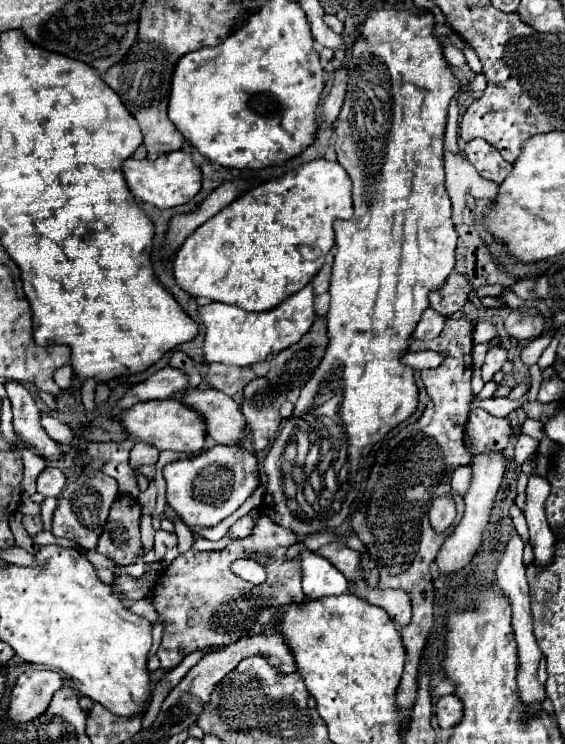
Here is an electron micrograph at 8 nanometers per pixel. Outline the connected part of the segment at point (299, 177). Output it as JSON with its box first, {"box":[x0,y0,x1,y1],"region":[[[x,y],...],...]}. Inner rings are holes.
{"box":[174,159,352,311],"region":[[[314,159],[296,175],[262,183],[246,195],[224,207],[218,215],[200,225],[180,247],[174,259],[174,277],[178,285],[194,297],[238,305],[244,311],[270,311],[282,299],[306,287],[324,265],[326,253],[334,245],[334,221],[352,219],[352,181],[340,163]],[[302,247],[316,249],[316,255],[302,253]]]}

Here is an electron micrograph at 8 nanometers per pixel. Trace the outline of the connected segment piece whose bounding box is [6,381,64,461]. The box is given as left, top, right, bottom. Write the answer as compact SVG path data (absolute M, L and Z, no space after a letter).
M8 381L6 391L8 391L8 399L12 403L14 431L24 441L28 441L36 449L40 449L44 459L48 459L48 461L62 459L64 455L60 453L60 445L56 441L52 441L40 425L40 411L36 407L34 397L30 395L30 391L18 381Z

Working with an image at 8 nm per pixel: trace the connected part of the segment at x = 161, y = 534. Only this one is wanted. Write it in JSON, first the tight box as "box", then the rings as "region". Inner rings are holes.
{"box":[154,531,177,555],"region":[[[158,531],[154,537],[154,551],[156,555],[164,555],[170,547],[177,545],[177,536],[172,535],[172,533],[166,533],[166,531]]]}

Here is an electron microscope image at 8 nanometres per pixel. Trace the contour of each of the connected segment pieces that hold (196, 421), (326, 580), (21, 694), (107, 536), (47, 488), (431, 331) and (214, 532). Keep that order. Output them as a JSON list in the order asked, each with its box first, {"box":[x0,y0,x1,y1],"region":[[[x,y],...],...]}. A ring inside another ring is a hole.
[{"box":[120,399,206,453],"region":[[[178,399],[164,401],[146,401],[136,403],[124,415],[120,415],[126,431],[140,441],[152,443],[158,451],[176,451],[176,453],[200,453],[206,441],[206,423],[204,417]]]},{"box":[300,549,350,599],"region":[[[302,549],[300,551],[300,565],[302,565],[302,587],[308,599],[322,599],[330,595],[342,595],[350,591],[350,581],[338,573],[330,561],[324,557]]]},{"box":[6,671,64,725],"region":[[[26,671],[18,677],[6,713],[6,721],[24,725],[46,713],[54,693],[64,687],[64,677],[56,671]]]},{"box":[96,495,142,565],"region":[[[118,495],[110,507],[110,515],[96,551],[108,555],[116,565],[136,563],[136,559],[142,555],[140,517],[140,503],[130,495]]]},{"box":[38,467,66,497],"region":[[[46,467],[38,477],[38,493],[42,493],[44,497],[60,497],[64,483],[66,483],[66,477],[60,469]]]},{"box":[414,309,444,339],"region":[[[426,309],[420,317],[420,323],[416,325],[414,339],[434,339],[444,329],[444,317],[436,313],[434,309]]]},{"box":[192,515,238,541],"region":[[[230,515],[228,519],[224,519],[224,521],[218,523],[216,527],[208,527],[208,529],[196,527],[196,529],[192,529],[192,533],[198,535],[198,537],[204,537],[204,539],[210,539],[210,541],[220,541],[220,539],[226,535],[226,529],[232,527],[236,521],[238,521],[238,515]]]}]

